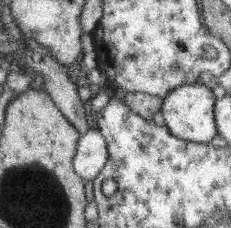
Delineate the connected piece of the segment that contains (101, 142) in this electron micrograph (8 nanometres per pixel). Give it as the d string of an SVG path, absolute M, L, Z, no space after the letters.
M91 128L79 139L79 146L74 158L77 173L85 180L94 182L109 161L109 148L106 136L98 128Z

